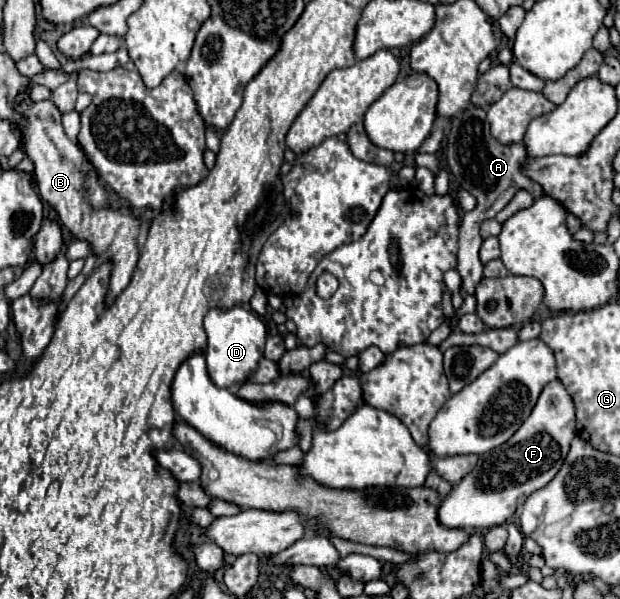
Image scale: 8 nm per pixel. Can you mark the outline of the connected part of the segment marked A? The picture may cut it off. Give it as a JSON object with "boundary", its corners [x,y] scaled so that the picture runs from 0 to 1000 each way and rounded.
{"boundary":[[[752,179],[742,195],[735,192],[729,202],[729,215],[723,225],[723,245],[719,245],[719,272],[726,279],[726,289],[732,292],[732,302],[742,316],[761,322],[768,329],[768,346],[765,352],[752,356],[745,362],[745,376],[742,376],[742,416],[739,416],[739,456],[745,462],[745,482],[752,489],[765,489],[768,476],[777,466],[777,436],[771,432],[771,416],[777,409],[777,396],[774,396],[774,372],[784,366],[800,362],[816,342],[819,336],[829,329],[829,322],[835,316],[848,316],[855,319],[861,329],[874,329],[877,319],[871,316],[871,309],[865,309],[861,302],[855,302],[852,295],[845,295],[839,289],[839,275],[848,265],[848,245],[842,239],[803,239],[803,232],[797,232],[790,225],[790,209],[784,199],[784,185],[777,179]]]}

